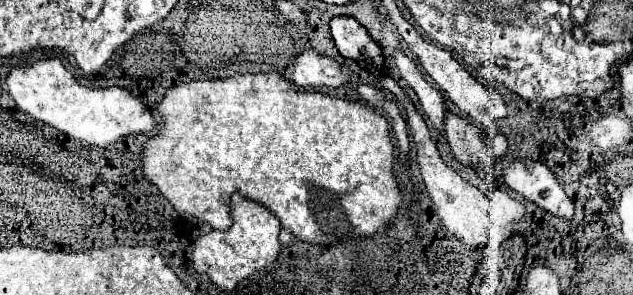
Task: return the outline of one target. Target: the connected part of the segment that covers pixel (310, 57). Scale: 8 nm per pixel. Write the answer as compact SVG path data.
M305 50L297 56L293 68L293 82L303 88L341 88L353 80L351 70L343 68L337 60L317 54L315 50Z

